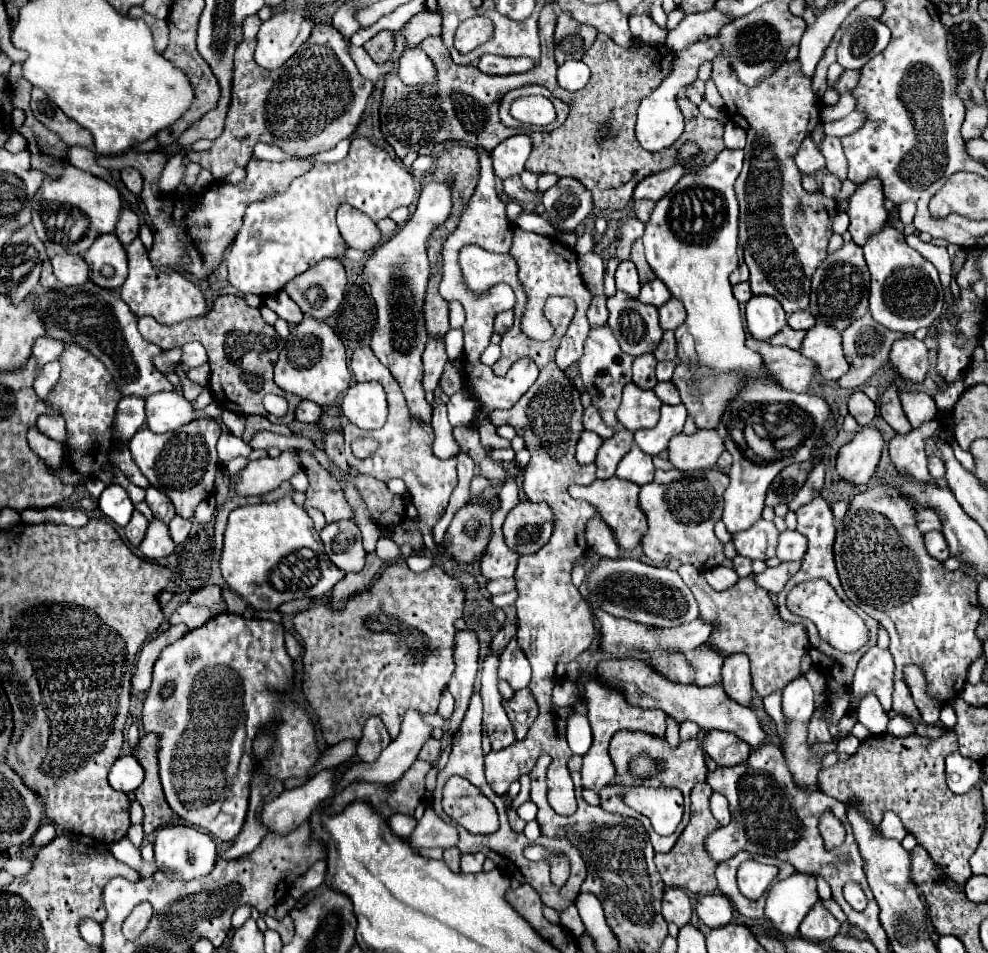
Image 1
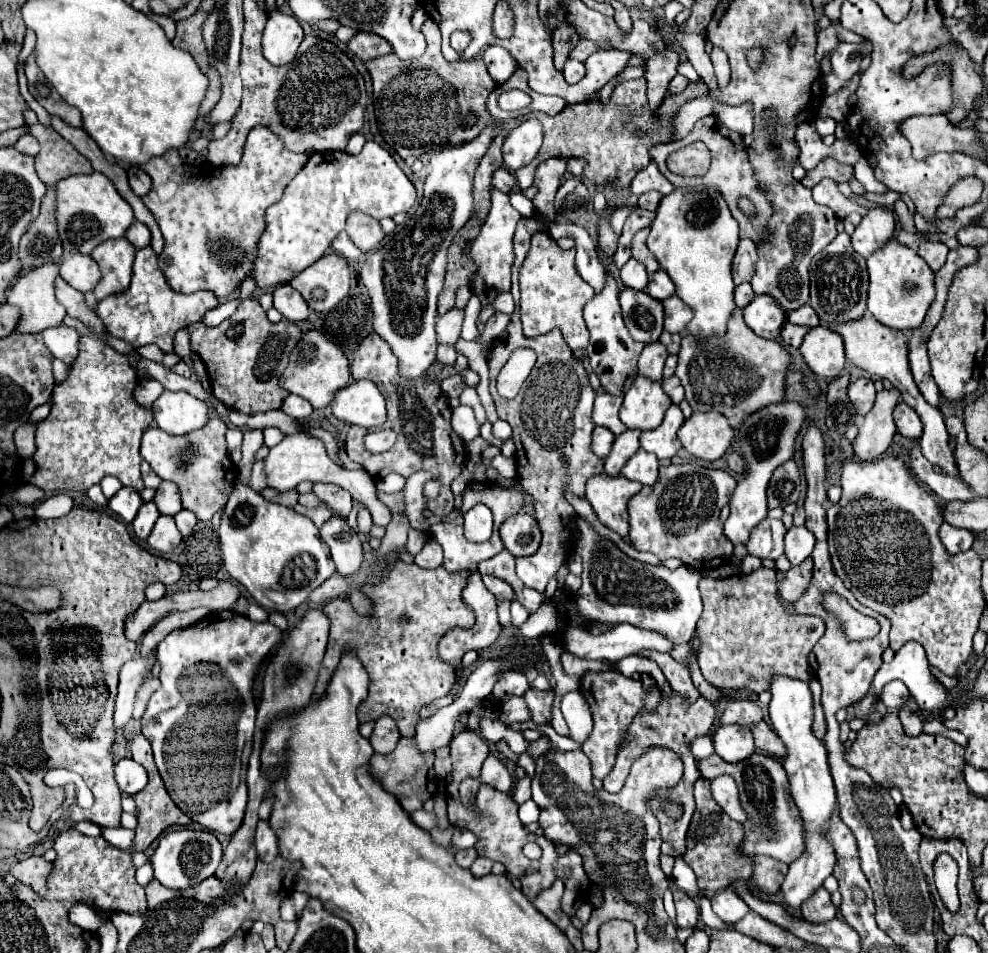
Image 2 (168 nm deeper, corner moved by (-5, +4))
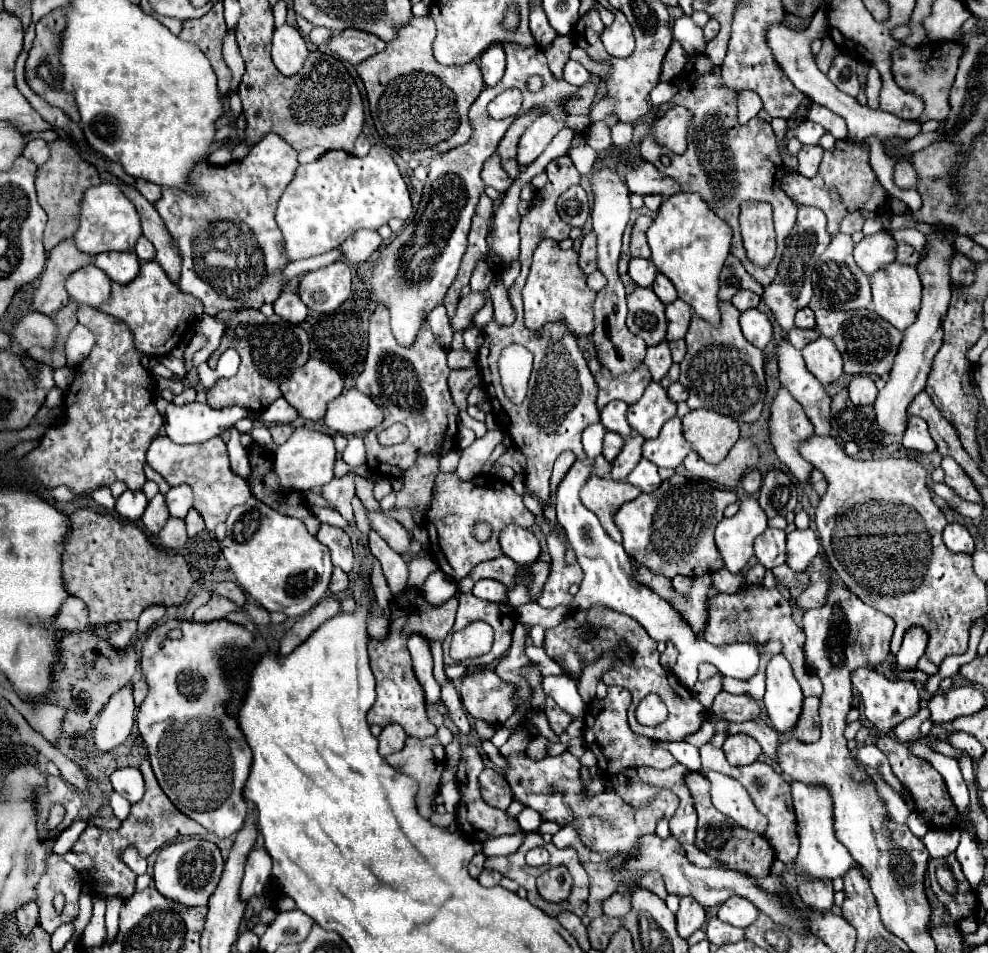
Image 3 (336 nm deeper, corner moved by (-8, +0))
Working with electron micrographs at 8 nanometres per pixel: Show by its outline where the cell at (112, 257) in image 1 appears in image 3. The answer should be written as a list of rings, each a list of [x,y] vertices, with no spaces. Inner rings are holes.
[[[132,251],[100,253],[100,257],[94,257],[94,265],[102,269],[108,275],[108,279],[122,285],[130,283],[140,271],[140,259]]]

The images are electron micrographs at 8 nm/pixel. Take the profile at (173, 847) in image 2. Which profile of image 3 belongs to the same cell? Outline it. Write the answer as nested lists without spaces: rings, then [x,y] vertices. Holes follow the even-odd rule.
[[[190,837],[162,847],[154,865],[154,883],[160,895],[164,895],[166,899],[172,899],[186,907],[202,907],[218,887],[222,869],[224,859],[220,855],[220,849],[206,839]]]

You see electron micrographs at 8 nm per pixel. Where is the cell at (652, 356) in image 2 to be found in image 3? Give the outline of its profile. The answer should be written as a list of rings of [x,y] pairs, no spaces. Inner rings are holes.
[[[662,341],[662,343],[654,345],[654,347],[648,347],[644,363],[646,363],[648,369],[650,369],[652,379],[654,379],[654,381],[660,381],[660,379],[668,373],[670,365],[672,365],[672,357],[670,357],[670,349],[668,349],[668,341]]]

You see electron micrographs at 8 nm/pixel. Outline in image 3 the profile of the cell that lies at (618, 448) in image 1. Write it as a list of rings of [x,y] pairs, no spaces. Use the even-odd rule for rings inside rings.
[[[636,433],[626,439],[624,449],[612,463],[612,479],[624,481],[628,477],[628,473],[634,469],[634,465],[638,465],[640,457],[642,457],[642,443],[644,443],[644,437],[636,435]]]

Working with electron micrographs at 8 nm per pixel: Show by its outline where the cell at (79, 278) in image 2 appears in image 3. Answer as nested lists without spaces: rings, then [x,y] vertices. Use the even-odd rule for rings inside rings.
[[[94,263],[78,269],[66,279],[66,289],[78,305],[98,309],[110,297],[110,279]]]

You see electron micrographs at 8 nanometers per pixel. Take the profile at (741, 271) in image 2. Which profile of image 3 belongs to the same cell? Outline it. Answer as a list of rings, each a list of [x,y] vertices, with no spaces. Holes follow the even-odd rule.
[[[728,255],[726,263],[724,263],[724,269],[720,273],[720,291],[718,291],[718,297],[724,299],[724,301],[730,301],[740,289],[750,289],[754,293],[762,293],[762,287],[754,281],[752,275],[746,273],[744,265],[734,257],[734,255]]]

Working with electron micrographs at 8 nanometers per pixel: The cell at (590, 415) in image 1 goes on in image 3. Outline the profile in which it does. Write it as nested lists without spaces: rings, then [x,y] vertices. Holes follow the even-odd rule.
[[[610,401],[602,413],[600,413],[600,421],[606,427],[606,431],[616,431],[622,437],[628,437],[632,433],[628,421],[626,421],[626,409],[628,405],[624,401]]]

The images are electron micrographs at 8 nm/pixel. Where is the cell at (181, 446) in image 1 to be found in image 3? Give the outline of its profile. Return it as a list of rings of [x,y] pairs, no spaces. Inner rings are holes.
[[[156,437],[146,453],[146,461],[172,487],[186,483],[194,489],[194,507],[202,513],[208,531],[214,531],[218,523],[224,523],[232,507],[244,505],[244,501],[250,499],[248,483],[230,471],[226,443],[220,437],[214,437],[200,445],[178,445],[168,437]]]

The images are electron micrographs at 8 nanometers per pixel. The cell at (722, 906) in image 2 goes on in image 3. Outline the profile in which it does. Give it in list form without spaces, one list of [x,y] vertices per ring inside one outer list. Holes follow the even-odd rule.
[[[730,897],[728,901],[724,901],[720,907],[718,907],[718,919],[724,921],[724,923],[730,923],[734,927],[740,927],[740,929],[746,929],[748,925],[752,925],[758,917],[758,909],[744,897]]]

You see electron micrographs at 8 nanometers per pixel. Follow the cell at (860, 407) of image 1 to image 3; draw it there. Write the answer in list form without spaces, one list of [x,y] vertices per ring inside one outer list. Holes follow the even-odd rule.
[[[854,375],[848,385],[848,391],[850,391],[850,399],[854,405],[872,405],[878,395],[874,381],[864,375]]]

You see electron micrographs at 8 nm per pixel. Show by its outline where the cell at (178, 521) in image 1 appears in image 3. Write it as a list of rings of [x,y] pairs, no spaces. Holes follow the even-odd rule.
[[[190,509],[190,513],[186,515],[186,527],[188,527],[188,537],[194,537],[198,535],[200,531],[204,531],[204,521],[202,521],[202,515],[196,511],[196,509]]]

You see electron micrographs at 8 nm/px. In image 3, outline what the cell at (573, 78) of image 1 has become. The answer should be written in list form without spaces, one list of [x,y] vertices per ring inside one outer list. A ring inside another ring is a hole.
[[[570,59],[570,61],[564,65],[564,81],[568,81],[570,85],[580,87],[580,85],[592,81],[592,79],[594,79],[594,77],[592,77],[580,63],[576,63],[576,61]]]

